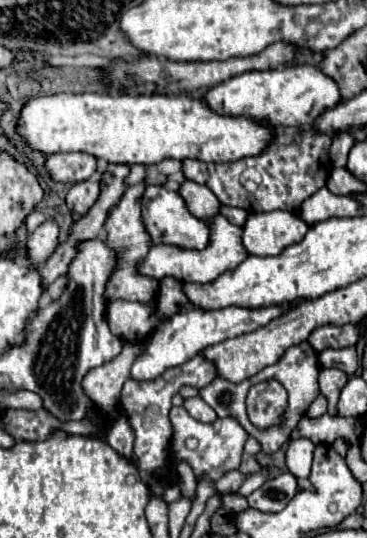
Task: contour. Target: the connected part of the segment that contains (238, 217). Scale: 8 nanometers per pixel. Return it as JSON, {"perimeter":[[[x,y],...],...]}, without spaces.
{"perimeter":[[[222,207],[220,209],[220,213],[232,223],[232,225],[244,225],[246,223],[246,217],[248,217],[248,213],[244,211],[244,209],[236,209],[236,207]]]}

